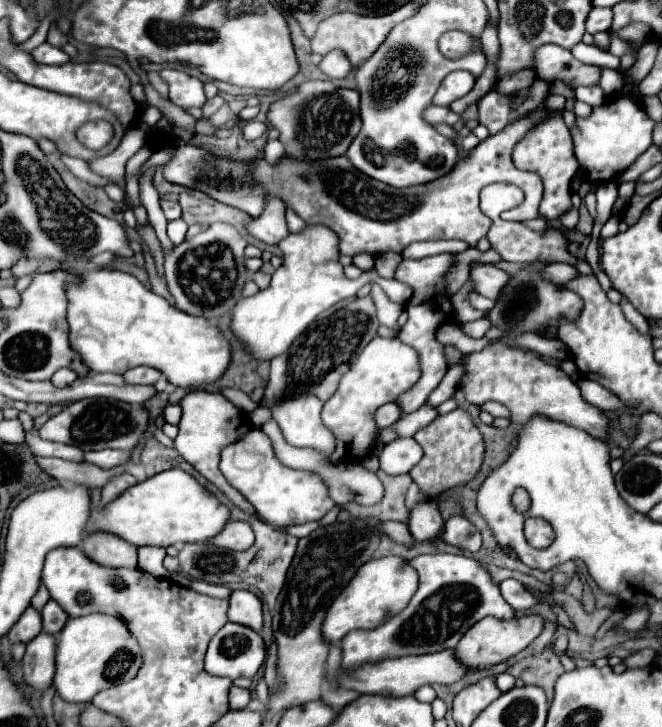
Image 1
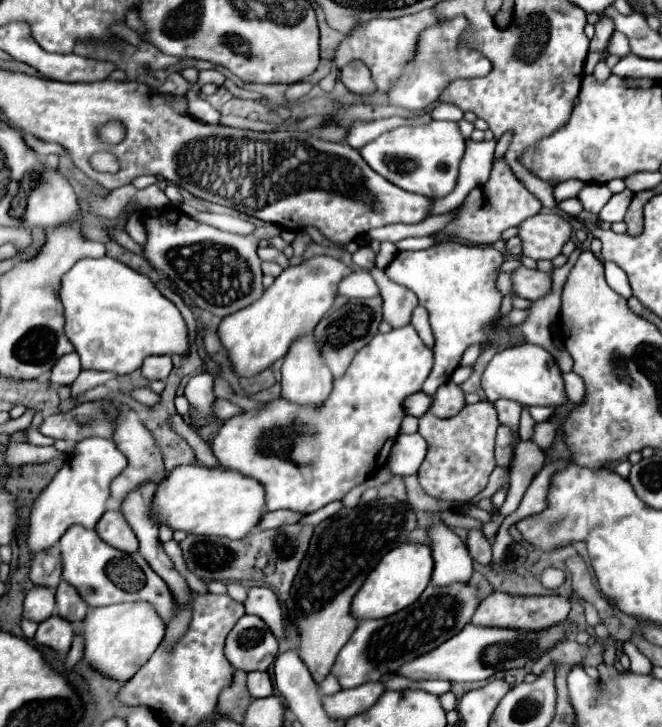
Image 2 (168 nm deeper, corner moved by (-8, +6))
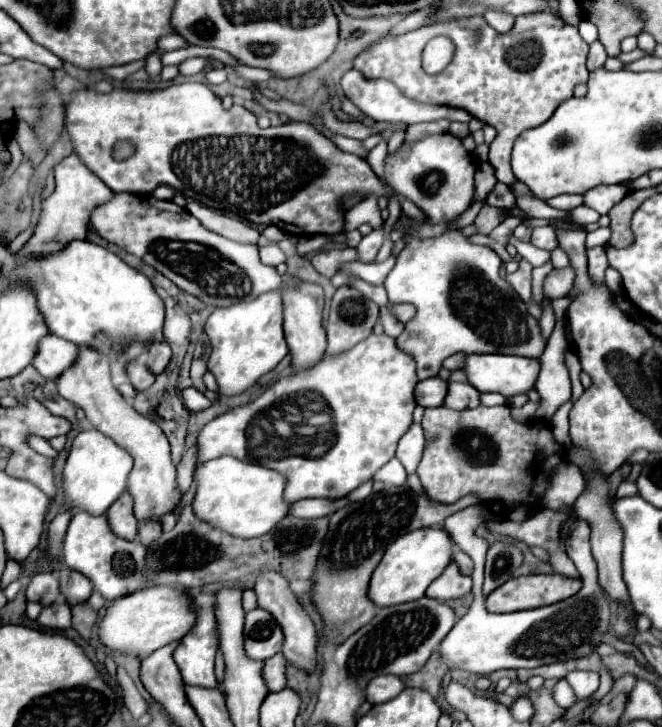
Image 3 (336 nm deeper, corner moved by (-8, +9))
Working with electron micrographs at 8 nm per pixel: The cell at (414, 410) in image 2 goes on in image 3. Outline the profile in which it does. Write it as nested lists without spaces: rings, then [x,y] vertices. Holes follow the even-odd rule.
[[[434,376],[416,384],[416,402],[424,408],[442,406],[446,392],[448,392],[448,382],[442,380],[440,376]]]

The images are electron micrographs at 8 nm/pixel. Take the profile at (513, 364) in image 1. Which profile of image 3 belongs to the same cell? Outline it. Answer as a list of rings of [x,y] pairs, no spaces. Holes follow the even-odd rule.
[[[466,354],[462,370],[476,390],[498,392],[510,398],[534,388],[540,362],[504,354]]]

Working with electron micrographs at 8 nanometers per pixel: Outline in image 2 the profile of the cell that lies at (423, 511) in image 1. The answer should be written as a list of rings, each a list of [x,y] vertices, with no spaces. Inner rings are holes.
[[[434,523],[428,527],[430,549],[434,559],[432,583],[448,585],[452,581],[470,581],[472,559],[464,541],[444,523]]]

